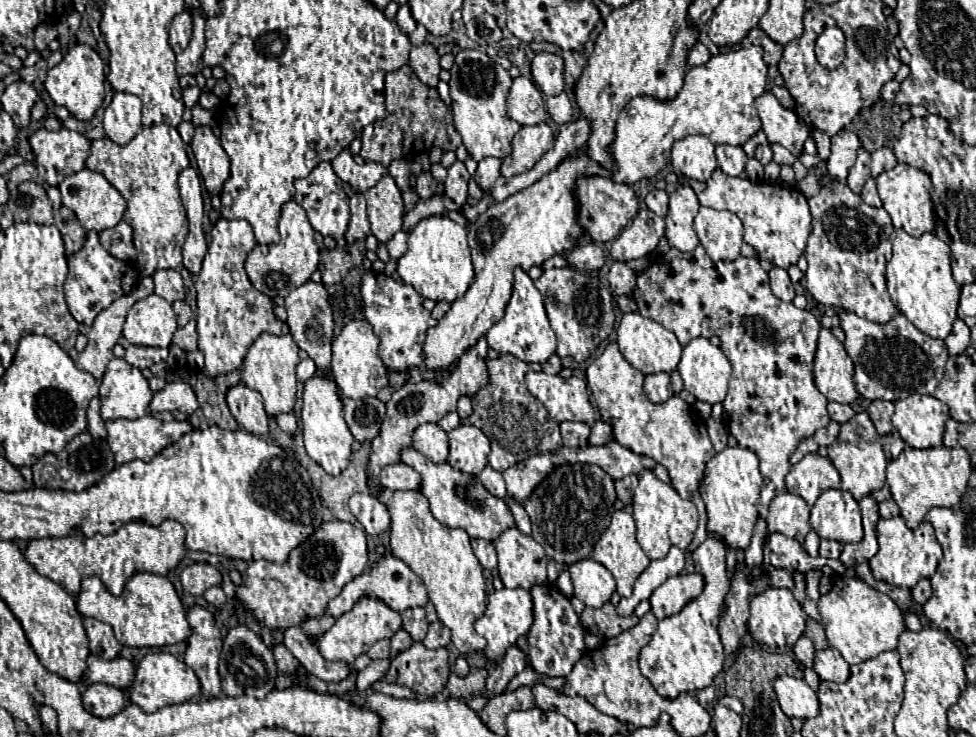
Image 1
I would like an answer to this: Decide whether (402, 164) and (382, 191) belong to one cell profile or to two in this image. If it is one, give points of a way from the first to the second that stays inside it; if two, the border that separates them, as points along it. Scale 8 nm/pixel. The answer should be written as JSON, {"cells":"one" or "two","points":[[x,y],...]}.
{"cells":"two","points":[[388,175],[391,176],[393,180],[395,180],[397,186],[399,187],[399,190],[402,193]]}

